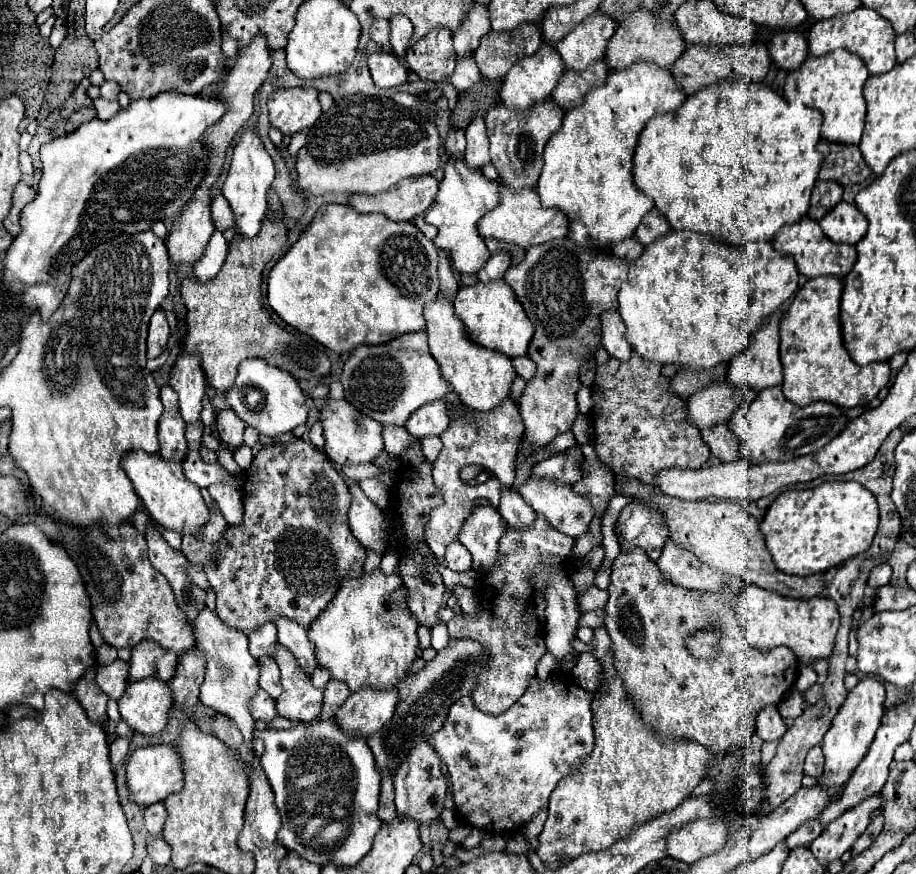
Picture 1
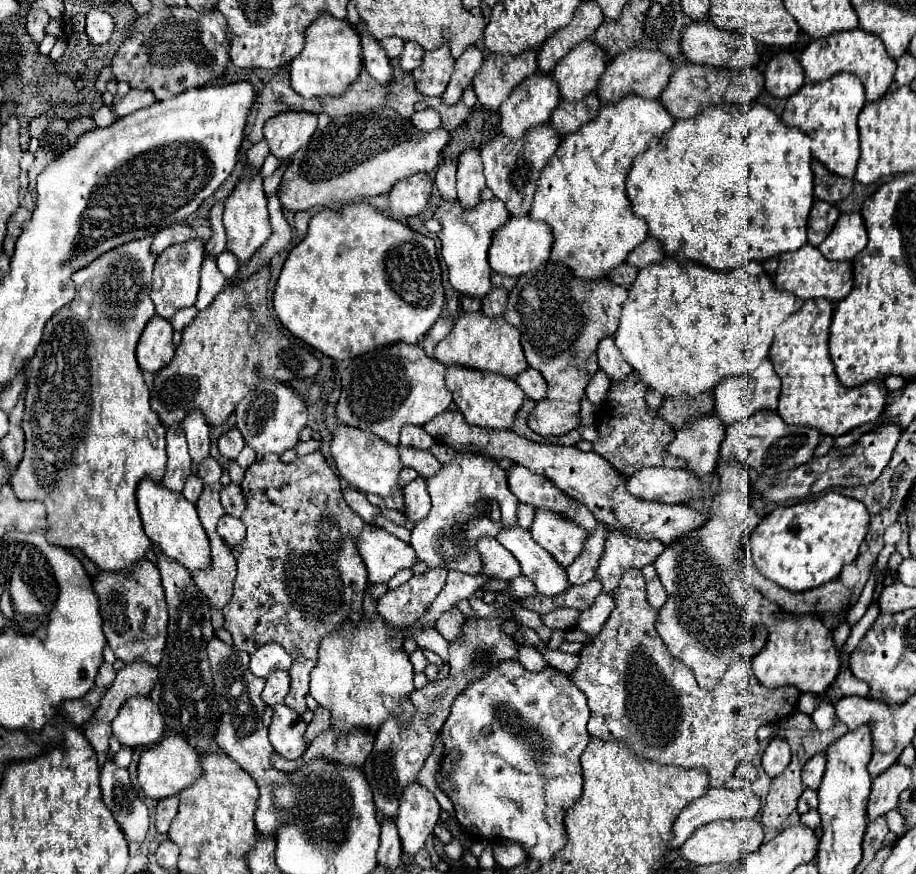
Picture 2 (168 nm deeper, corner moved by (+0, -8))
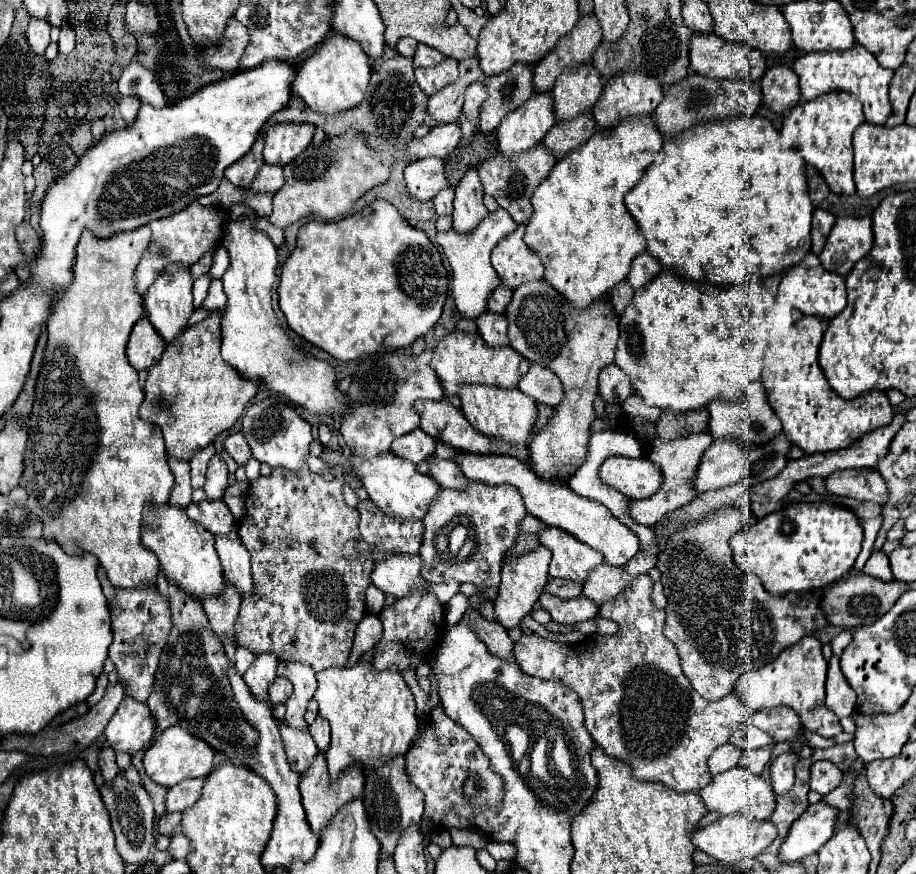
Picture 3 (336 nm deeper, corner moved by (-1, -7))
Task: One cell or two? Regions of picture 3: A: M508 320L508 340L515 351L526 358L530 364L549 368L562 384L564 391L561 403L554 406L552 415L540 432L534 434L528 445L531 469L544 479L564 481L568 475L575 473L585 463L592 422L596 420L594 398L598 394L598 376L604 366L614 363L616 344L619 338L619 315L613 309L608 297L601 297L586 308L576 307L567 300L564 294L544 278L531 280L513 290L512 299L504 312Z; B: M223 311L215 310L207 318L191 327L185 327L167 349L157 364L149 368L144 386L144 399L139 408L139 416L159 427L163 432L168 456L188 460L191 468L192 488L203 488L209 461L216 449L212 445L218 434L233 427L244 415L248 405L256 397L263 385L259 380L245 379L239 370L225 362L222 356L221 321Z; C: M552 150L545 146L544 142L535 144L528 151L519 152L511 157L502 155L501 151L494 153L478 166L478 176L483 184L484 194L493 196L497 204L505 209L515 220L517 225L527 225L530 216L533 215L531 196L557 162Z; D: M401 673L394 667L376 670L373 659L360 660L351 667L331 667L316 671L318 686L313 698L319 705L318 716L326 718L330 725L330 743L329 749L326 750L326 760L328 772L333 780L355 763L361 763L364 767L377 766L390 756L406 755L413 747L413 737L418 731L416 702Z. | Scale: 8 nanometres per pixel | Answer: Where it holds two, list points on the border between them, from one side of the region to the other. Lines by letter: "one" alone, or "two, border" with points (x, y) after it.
A: one
B: two, border (211, 445), (207, 444), (196, 449), (191, 454), (189, 461)
C: one
D: one

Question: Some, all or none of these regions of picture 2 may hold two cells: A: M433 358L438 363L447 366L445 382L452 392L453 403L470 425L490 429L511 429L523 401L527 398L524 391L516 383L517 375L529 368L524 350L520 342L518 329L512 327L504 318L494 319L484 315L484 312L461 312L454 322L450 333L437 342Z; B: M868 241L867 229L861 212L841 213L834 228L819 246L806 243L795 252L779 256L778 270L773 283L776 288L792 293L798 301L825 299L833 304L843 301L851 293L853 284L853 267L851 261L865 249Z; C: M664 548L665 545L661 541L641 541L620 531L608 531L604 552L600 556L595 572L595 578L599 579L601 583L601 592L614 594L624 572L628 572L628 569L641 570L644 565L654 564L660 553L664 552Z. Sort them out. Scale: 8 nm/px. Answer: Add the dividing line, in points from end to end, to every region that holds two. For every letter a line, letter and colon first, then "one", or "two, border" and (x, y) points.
A: two, border (447, 366), (466, 366), (477, 370), (497, 372), (514, 380)
B: two, border (817, 247), (829, 260), (847, 260), (850, 262)
C: one

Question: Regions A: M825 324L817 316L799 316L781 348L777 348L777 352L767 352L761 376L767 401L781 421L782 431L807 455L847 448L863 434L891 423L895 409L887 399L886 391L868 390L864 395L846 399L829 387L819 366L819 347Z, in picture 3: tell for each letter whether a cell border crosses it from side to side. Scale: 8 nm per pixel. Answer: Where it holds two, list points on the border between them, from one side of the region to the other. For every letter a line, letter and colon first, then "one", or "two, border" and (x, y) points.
A: one

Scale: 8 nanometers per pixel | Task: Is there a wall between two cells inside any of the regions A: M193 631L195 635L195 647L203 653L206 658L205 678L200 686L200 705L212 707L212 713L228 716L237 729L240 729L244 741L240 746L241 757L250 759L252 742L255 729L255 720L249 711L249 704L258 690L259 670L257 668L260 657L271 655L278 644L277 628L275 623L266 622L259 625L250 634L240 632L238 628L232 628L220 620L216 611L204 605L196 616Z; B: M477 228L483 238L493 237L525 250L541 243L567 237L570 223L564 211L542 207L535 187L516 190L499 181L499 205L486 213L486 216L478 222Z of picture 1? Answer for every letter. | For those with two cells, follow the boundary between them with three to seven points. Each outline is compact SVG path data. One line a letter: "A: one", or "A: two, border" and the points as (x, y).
A: two, border (248, 634), (248, 649), (256, 659)
B: one

